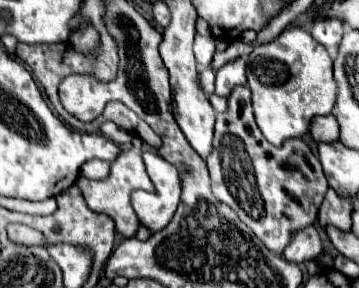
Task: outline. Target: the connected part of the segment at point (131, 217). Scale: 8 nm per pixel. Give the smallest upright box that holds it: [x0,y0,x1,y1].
[78,147,154,237]

